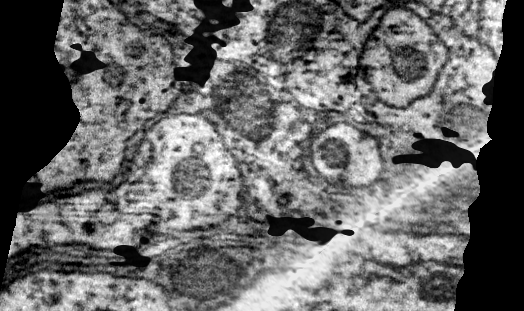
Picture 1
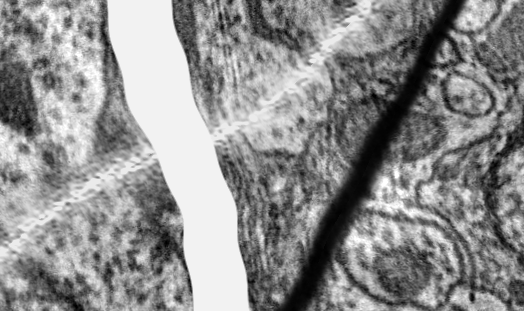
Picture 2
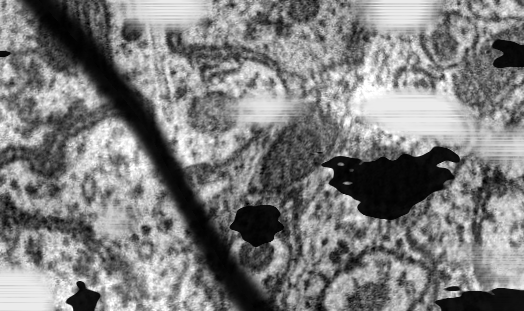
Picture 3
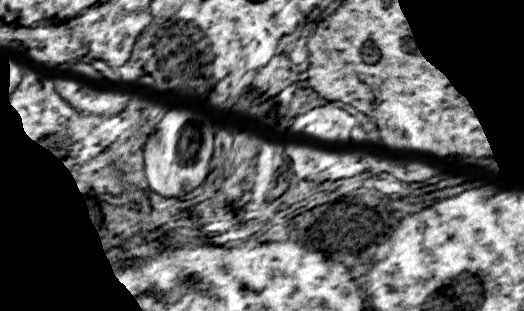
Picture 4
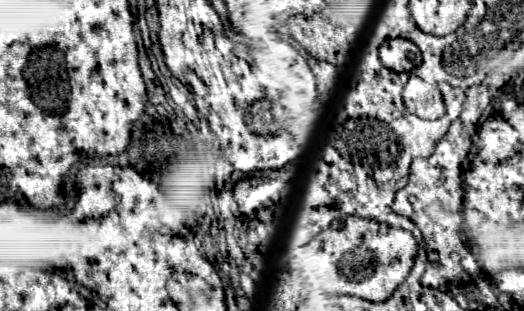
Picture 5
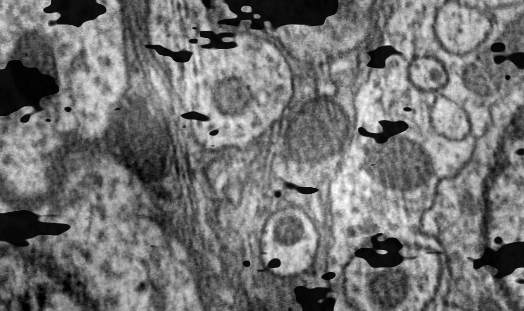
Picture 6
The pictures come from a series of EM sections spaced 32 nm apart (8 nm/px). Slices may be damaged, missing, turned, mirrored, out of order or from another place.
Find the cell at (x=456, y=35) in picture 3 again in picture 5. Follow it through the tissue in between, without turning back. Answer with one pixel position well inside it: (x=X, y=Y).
(x=440, y=10)

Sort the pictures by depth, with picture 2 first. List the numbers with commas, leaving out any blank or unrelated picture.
2, 6, 5, 1, 4, 3

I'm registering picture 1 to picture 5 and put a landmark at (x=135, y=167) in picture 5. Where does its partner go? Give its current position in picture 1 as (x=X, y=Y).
(x=219, y=308)

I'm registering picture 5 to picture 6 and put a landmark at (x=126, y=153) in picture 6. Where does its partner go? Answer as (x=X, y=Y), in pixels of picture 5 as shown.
(x=149, y=171)

